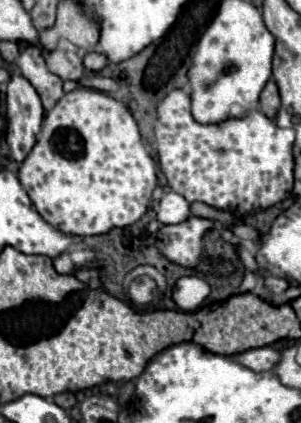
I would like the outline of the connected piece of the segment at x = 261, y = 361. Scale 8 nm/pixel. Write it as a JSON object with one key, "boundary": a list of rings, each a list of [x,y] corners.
{"boundary":[[[260,347],[260,349],[248,349],[240,355],[236,355],[236,361],[252,371],[270,371],[276,361],[278,361],[280,353],[272,347]]]}

